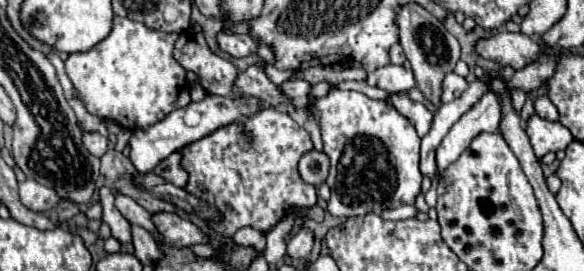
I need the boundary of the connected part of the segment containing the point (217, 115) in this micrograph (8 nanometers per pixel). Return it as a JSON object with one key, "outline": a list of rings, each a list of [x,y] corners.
{"outline":[[[206,96],[202,102],[190,102],[186,108],[174,110],[170,116],[164,120],[148,126],[146,130],[134,130],[128,146],[130,146],[130,162],[138,172],[152,172],[160,160],[170,156],[174,150],[180,150],[194,140],[200,140],[202,136],[208,136],[210,132],[228,126],[244,116],[252,116],[260,108],[260,102],[254,100],[252,96],[246,98],[226,98],[226,96]]]}

